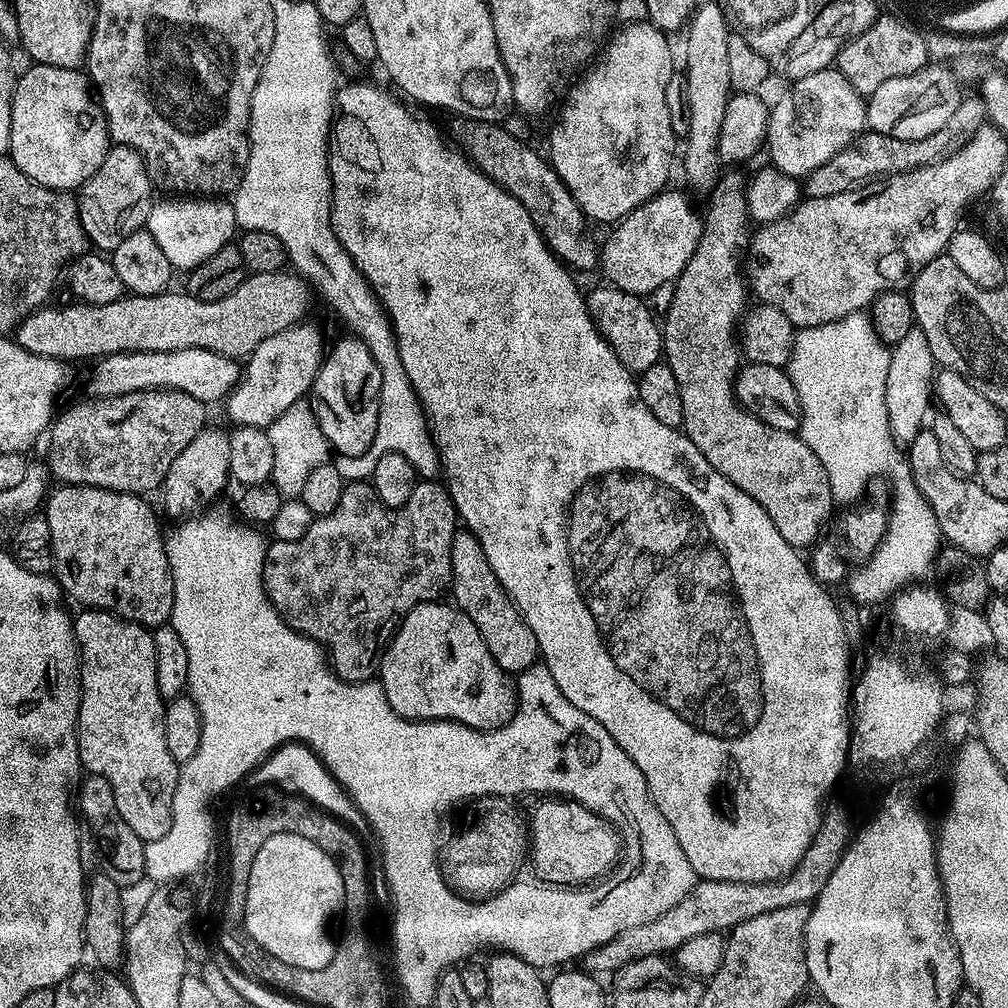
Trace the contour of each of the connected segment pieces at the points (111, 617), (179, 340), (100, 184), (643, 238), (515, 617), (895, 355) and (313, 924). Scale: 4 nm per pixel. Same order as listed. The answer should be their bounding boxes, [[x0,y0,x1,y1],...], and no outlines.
[[74,608,180,842],[14,270,310,362],[78,144,154,254],[600,188,704,298],[450,530,541,674],[886,326,936,446],[244,834,344,970]]

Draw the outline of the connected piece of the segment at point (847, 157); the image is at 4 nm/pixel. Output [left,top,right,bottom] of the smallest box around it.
[802,99,986,198]

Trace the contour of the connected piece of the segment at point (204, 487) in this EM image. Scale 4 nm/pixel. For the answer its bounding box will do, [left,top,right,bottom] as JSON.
[162,426,230,517]

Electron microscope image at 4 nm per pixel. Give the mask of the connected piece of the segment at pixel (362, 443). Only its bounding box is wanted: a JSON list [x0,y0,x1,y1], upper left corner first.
[310,334,382,456]

